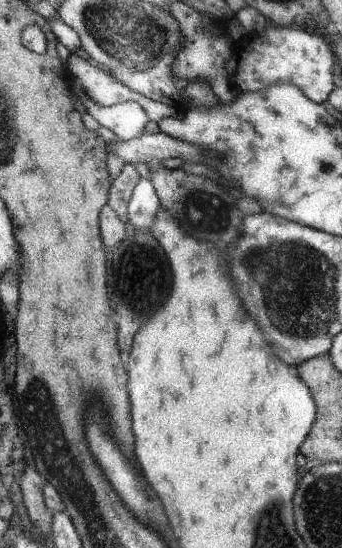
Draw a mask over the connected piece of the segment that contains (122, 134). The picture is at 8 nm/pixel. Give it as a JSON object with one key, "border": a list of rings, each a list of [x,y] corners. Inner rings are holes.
{"border":[[[79,95],[86,112],[98,122],[102,131],[126,140],[143,134],[144,124],[148,121],[143,108],[134,101],[124,101],[102,107],[84,95]]]}

